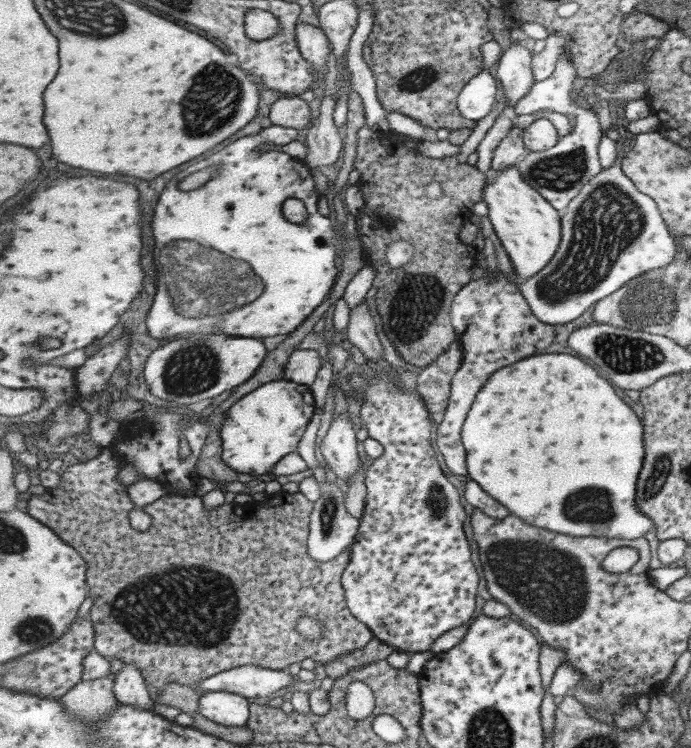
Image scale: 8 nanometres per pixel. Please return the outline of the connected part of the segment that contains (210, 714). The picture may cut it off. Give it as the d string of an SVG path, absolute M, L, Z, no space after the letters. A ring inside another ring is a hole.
M207 691L199 701L200 713L223 726L245 726L250 721L250 703L241 694L230 691Z

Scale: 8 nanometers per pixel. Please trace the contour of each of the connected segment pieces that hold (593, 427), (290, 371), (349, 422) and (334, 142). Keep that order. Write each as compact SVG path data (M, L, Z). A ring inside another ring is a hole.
M539 354L539 356L525 358L523 362L517 362L515 366L507 366L495 372L491 382L483 386L483 394L479 394L479 398L475 400L475 406L463 428L463 442L467 446L467 464L469 464L471 479L479 482L501 504L511 508L513 514L523 518L525 522L531 522L533 526L578 537L609 537L629 540L637 540L655 528L654 519L643 514L636 501L638 480L646 461L645 430L642 420L635 414L635 410L617 394L617 390L611 386L609 380L601 378L593 366L589 366L577 356Z
M313 348L297 349L292 352L289 362L285 365L284 378L303 383L308 388L317 380L322 357L322 354Z
M349 412L335 415L321 442L321 452L329 468L345 483L358 473L362 465L357 446L357 432L353 428L353 418Z
M325 95L320 106L320 113L308 130L307 164L311 169L335 166L339 156L343 153L343 140L339 136L337 125L333 122L335 99Z

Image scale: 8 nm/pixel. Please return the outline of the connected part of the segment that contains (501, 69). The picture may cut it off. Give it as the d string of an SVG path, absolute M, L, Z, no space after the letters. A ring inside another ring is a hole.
M511 42L509 49L503 52L500 58L496 76L511 106L515 106L521 98L525 98L537 81L532 69L533 56L527 48Z

